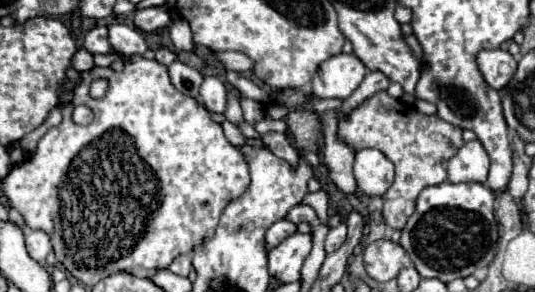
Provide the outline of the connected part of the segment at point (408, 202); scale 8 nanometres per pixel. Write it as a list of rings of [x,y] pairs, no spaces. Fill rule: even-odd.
[[[379,92],[373,94],[367,102],[363,102],[357,110],[353,110],[341,124],[339,124],[339,136],[343,142],[347,142],[355,152],[361,148],[377,148],[381,150],[393,164],[395,164],[395,182],[389,186],[389,190],[383,194],[383,218],[387,222],[387,226],[391,226],[393,230],[403,230],[403,226],[407,224],[409,216],[415,210],[415,200],[419,196],[419,192],[425,186],[433,186],[433,184],[441,184],[447,178],[447,162],[457,154],[457,150],[463,146],[463,138],[461,138],[461,130],[455,128],[449,122],[443,122],[441,118],[437,118],[435,114],[427,116],[417,112],[413,106],[405,104],[403,100],[391,98],[387,92]]]

